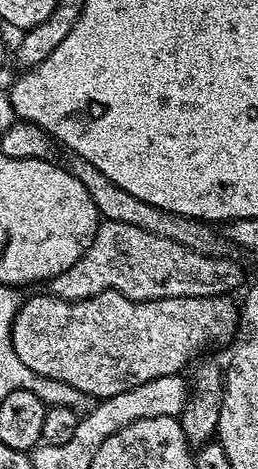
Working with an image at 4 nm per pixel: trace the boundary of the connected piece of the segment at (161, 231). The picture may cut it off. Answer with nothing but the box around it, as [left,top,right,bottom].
[64,153,223,256]

